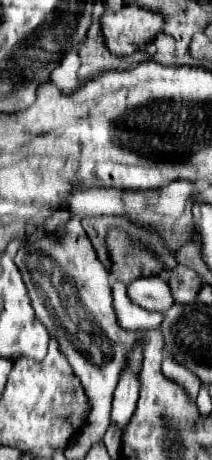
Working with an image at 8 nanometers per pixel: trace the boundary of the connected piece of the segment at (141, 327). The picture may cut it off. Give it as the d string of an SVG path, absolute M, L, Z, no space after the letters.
M120 281L112 283L112 301L118 325L124 331L148 331L158 329L162 323L162 313L146 311L138 305L134 305L126 295L126 285Z

